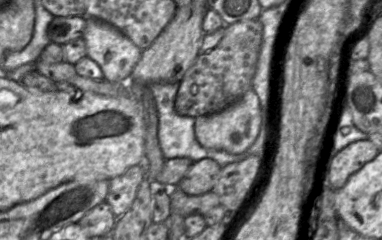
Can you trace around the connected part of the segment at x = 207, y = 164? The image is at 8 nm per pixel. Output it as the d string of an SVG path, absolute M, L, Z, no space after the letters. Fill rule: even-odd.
M210 158L195 161L179 181L178 186L187 195L210 192L219 178L221 168Z

